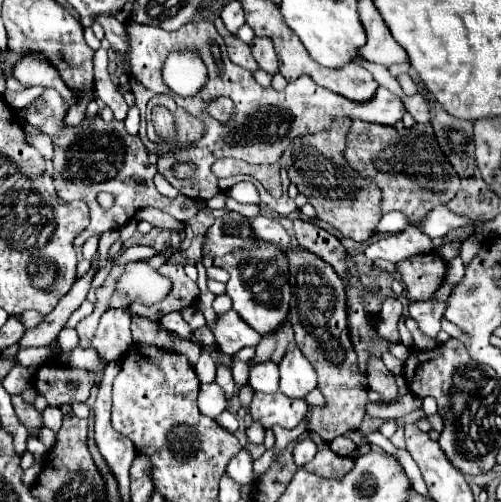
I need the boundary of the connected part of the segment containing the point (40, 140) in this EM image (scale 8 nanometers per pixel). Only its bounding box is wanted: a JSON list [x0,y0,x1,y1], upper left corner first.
[25,133,53,159]

